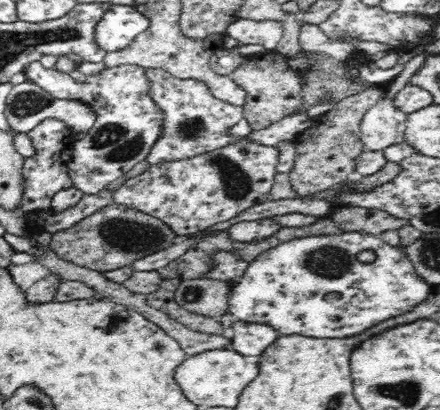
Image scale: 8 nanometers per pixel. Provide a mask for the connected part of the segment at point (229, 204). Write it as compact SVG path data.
M243 137L197 157L151 165L115 190L113 200L162 220L179 239L194 236L269 200L274 176L278 173L279 158L275 147L257 144Z

